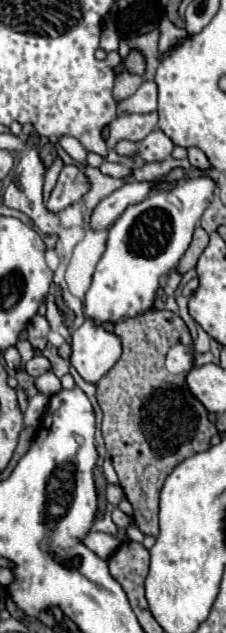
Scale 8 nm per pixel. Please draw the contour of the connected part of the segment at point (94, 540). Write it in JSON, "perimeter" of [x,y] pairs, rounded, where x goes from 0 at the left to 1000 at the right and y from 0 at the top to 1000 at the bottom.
{"perimeter":[[[389,842],[381,848],[363,848],[363,858],[398,870],[416,870],[442,883],[478,883],[513,870],[513,864],[531,861],[531,855],[513,848],[469,845],[469,842]]]}

